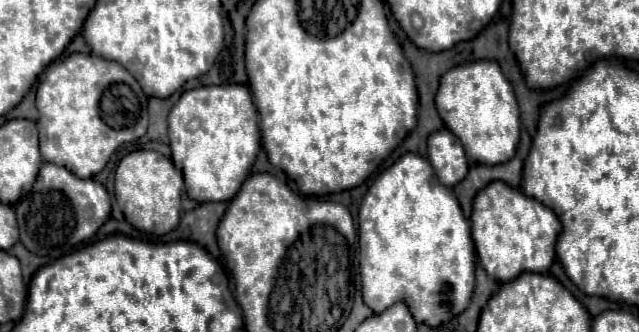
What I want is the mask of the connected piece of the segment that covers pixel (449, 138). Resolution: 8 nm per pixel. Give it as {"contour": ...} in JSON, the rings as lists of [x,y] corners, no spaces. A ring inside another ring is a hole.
{"contour":[[[448,128],[436,130],[428,136],[428,160],[440,182],[448,188],[458,184],[468,172],[464,148]]]}

